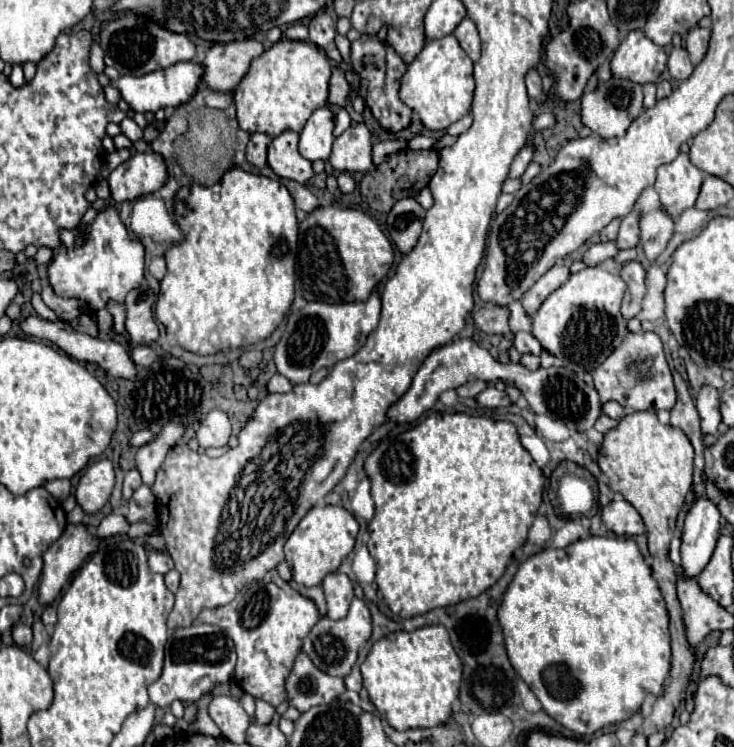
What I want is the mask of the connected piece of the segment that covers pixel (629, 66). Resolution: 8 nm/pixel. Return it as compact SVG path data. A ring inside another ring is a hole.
M631 30L615 50L615 56L611 60L613 74L637 84L657 82L665 66L665 50L661 46L655 46L655 42L651 42L643 34L643 30Z

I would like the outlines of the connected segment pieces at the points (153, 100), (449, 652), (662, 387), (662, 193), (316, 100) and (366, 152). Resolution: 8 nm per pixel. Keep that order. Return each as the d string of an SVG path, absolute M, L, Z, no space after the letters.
M179 62L165 70L155 70L145 76L119 76L117 80L111 80L111 86L119 90L121 98L135 110L135 112L157 112L165 106L179 106L185 104L197 90L201 80L201 64L195 62Z
M439 624L383 636L361 664L363 688L369 692L377 712L395 730L443 724L451 716L451 704L459 694L461 672L461 660L451 646L445 626Z
M629 332L623 346L619 346L595 372L593 372L593 382L595 382L595 390L601 396L601 402L621 402L629 406L631 400L631 390L633 386L639 384L647 384L645 380L653 380L655 384L655 408L649 408L651 412L657 412L661 408L671 410L675 406L675 388L673 388L673 378L671 378L671 370L667 366L665 360L665 352L661 346L661 340L655 332Z
M683 152L671 164L659 166L655 190L669 216L675 218L683 210L695 206L701 180L703 172L693 166L689 156Z
M281 38L251 62L247 74L233 90L239 126L269 136L279 136L285 130L301 132L313 110L325 106L329 78L331 64L315 44Z
M363 122L349 126L333 142L329 162L339 172L367 172L371 162L371 132Z

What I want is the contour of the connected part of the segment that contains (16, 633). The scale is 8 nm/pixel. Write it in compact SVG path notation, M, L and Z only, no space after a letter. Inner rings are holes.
M17 624L13 628L13 640L17 646L31 646L31 640L33 640L33 632L29 626L25 624Z

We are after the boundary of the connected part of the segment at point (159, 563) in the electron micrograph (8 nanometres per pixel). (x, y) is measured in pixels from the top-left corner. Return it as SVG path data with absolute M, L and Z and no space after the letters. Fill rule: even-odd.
M151 552L149 554L149 568L151 568L151 572L167 574L173 568L173 560L167 552Z

